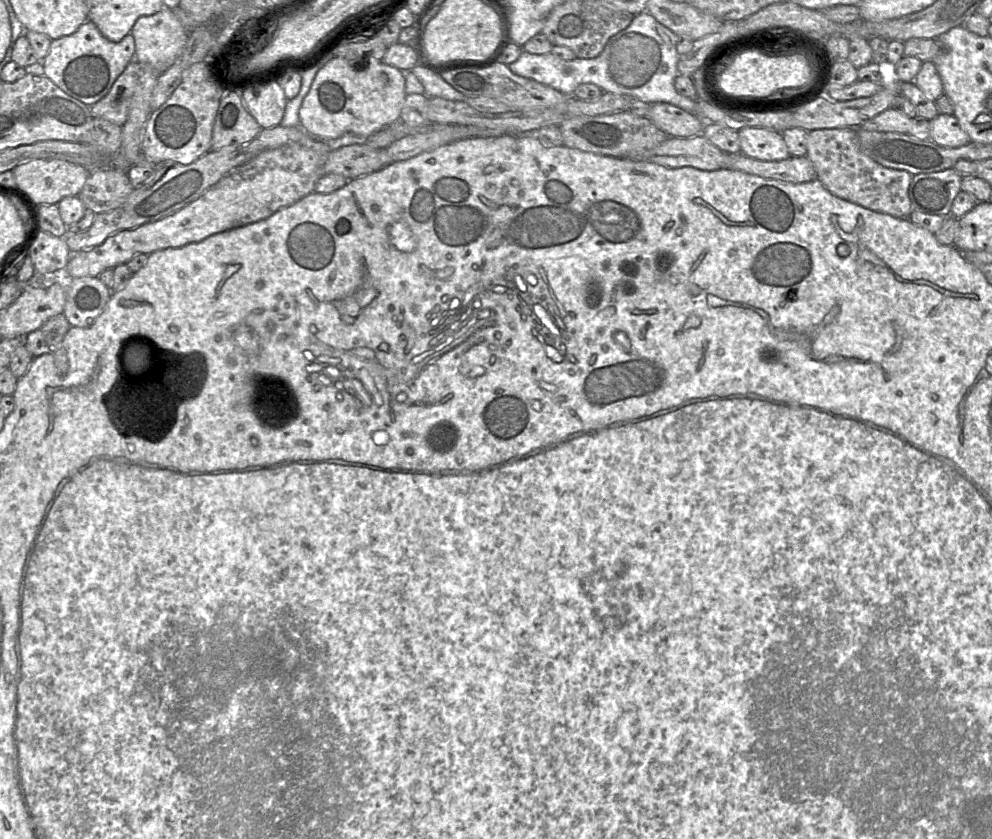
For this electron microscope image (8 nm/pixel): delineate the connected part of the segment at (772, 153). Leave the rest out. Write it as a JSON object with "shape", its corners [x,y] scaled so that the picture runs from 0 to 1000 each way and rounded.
{"shape":[[[749,151],[744,155],[746,182],[770,191],[789,191],[797,186],[788,159],[765,151]]]}

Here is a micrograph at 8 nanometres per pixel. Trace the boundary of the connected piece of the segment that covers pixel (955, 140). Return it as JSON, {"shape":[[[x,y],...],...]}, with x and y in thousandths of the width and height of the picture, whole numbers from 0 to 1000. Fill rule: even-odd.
{"shape":[[[950,135],[938,143],[938,166],[948,174],[957,176],[972,174],[979,168],[962,136]]]}

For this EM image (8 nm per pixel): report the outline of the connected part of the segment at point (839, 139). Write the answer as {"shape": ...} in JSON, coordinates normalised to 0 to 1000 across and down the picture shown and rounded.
{"shape":[[[830,153],[814,156],[813,186],[819,193],[824,213],[840,232],[874,249],[904,260],[916,260],[919,251],[915,232],[919,210],[912,203],[889,198],[871,184],[863,153]]]}

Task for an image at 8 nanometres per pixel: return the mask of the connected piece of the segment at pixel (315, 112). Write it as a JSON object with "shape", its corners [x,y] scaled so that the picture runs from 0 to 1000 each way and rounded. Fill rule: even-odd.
{"shape":[[[339,67],[320,86],[301,130],[302,150],[310,160],[324,166],[341,166],[348,161],[369,166],[403,143],[409,113],[408,86],[401,81],[379,70],[371,70],[365,80],[357,80],[345,67]]]}

